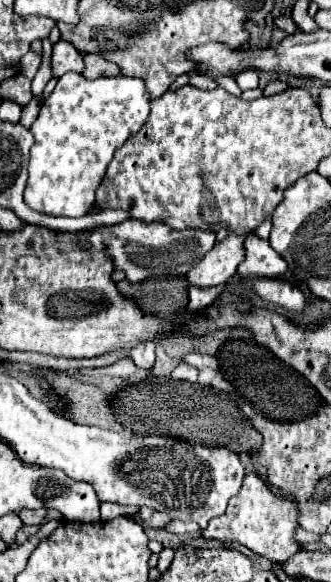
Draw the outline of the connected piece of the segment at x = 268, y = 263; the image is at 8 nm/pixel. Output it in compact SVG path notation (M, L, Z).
M249 234L245 238L245 260L239 264L237 274L241 278L253 276L283 276L287 272L287 262L271 248L269 240Z

